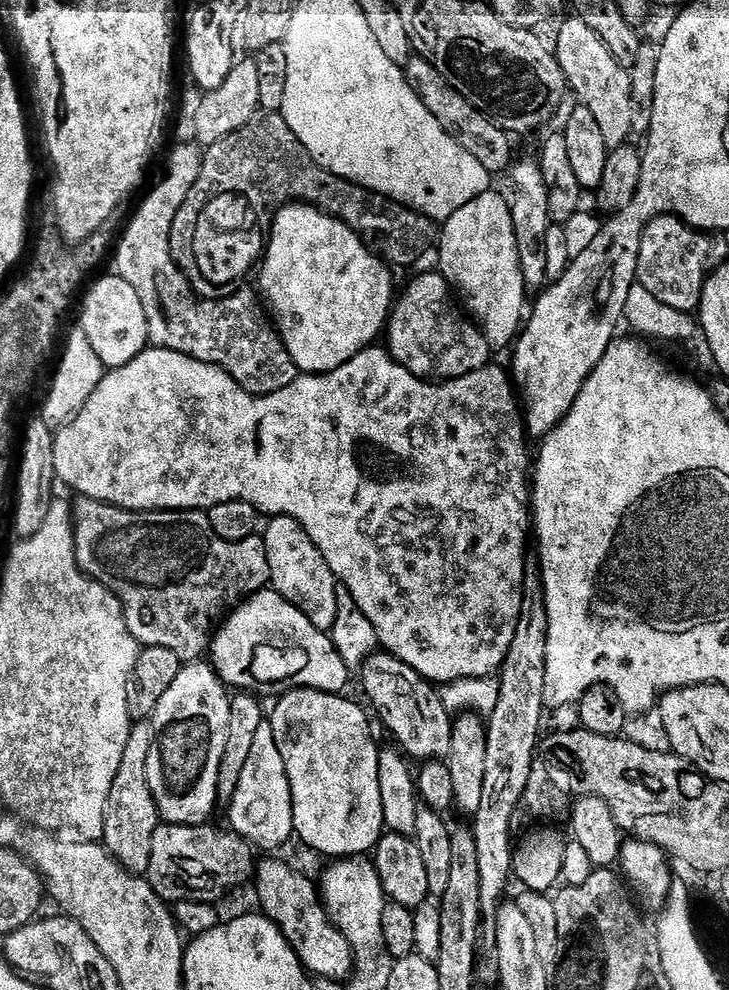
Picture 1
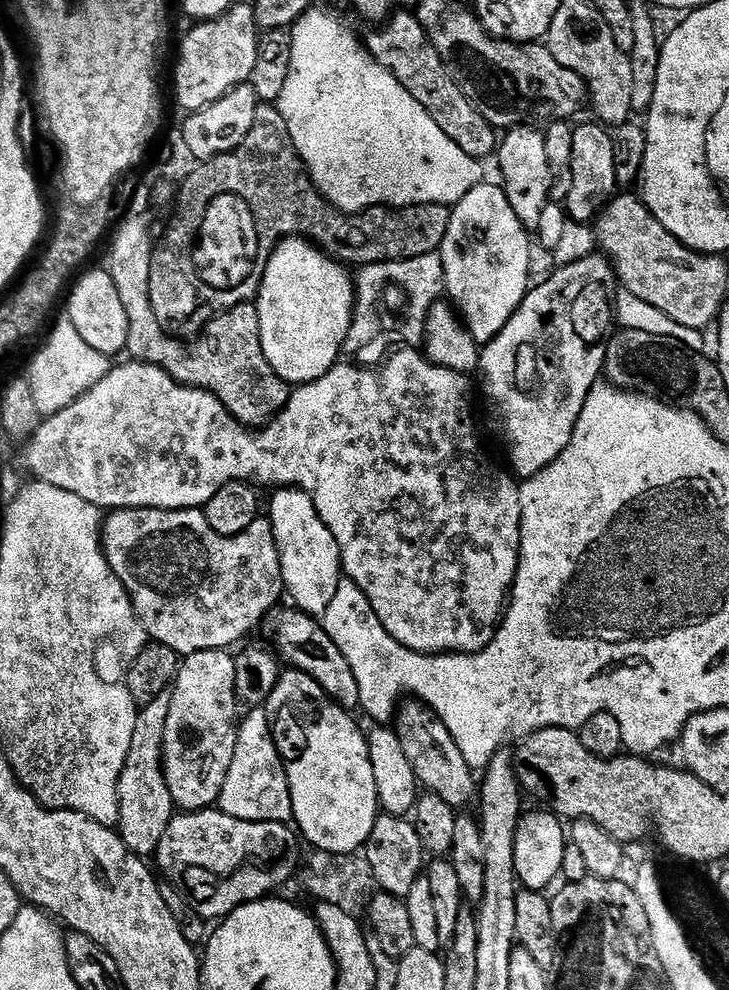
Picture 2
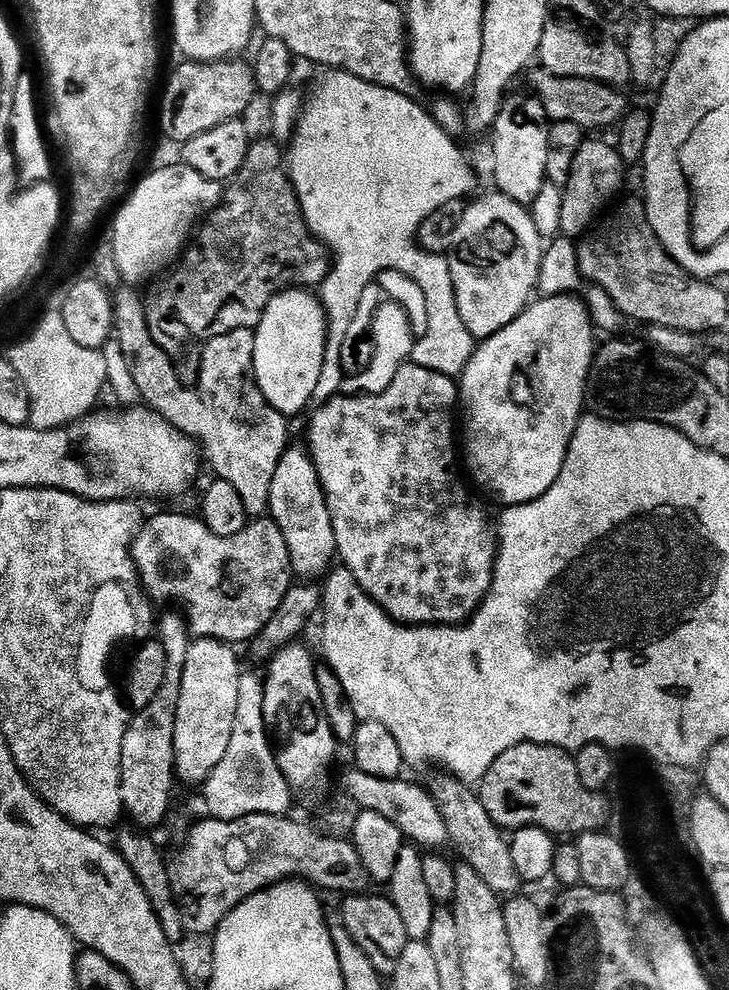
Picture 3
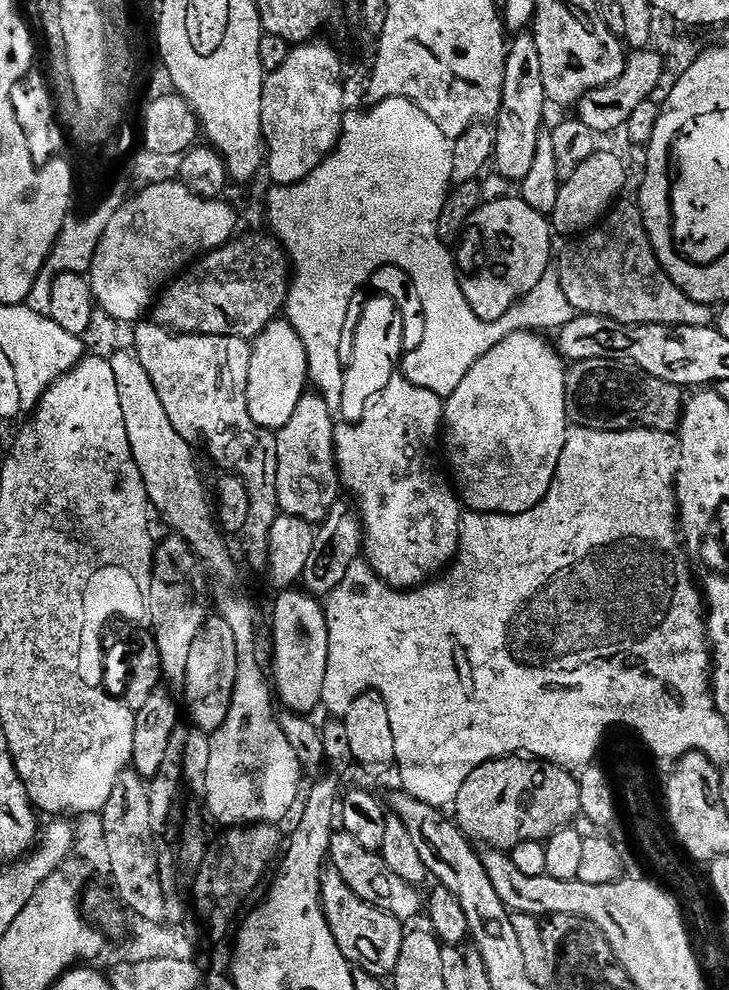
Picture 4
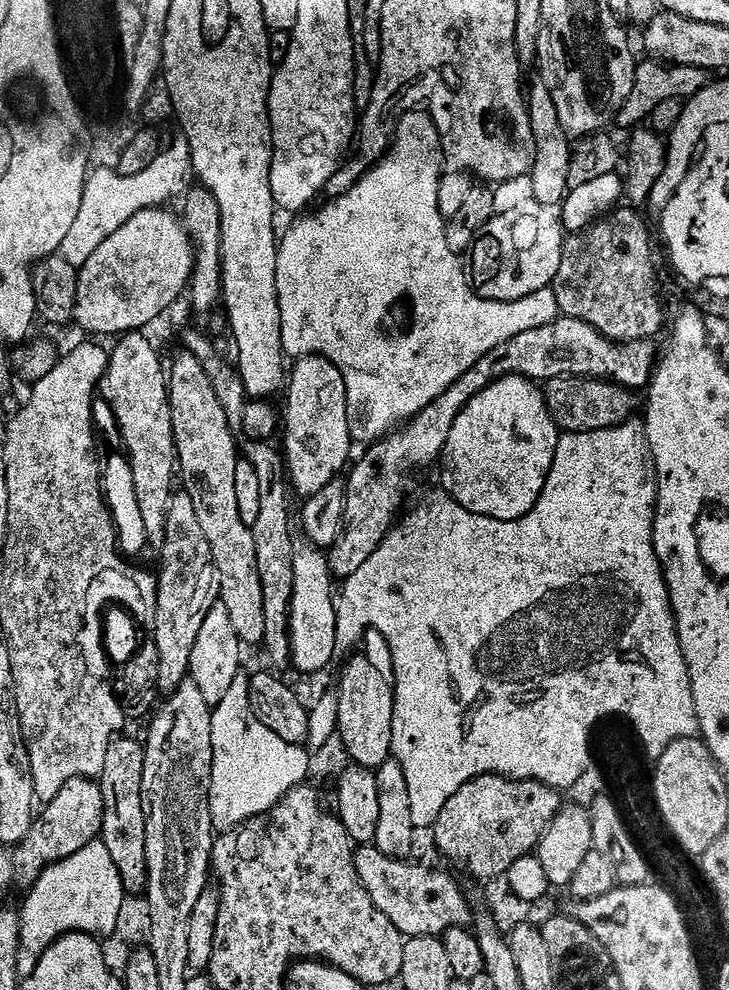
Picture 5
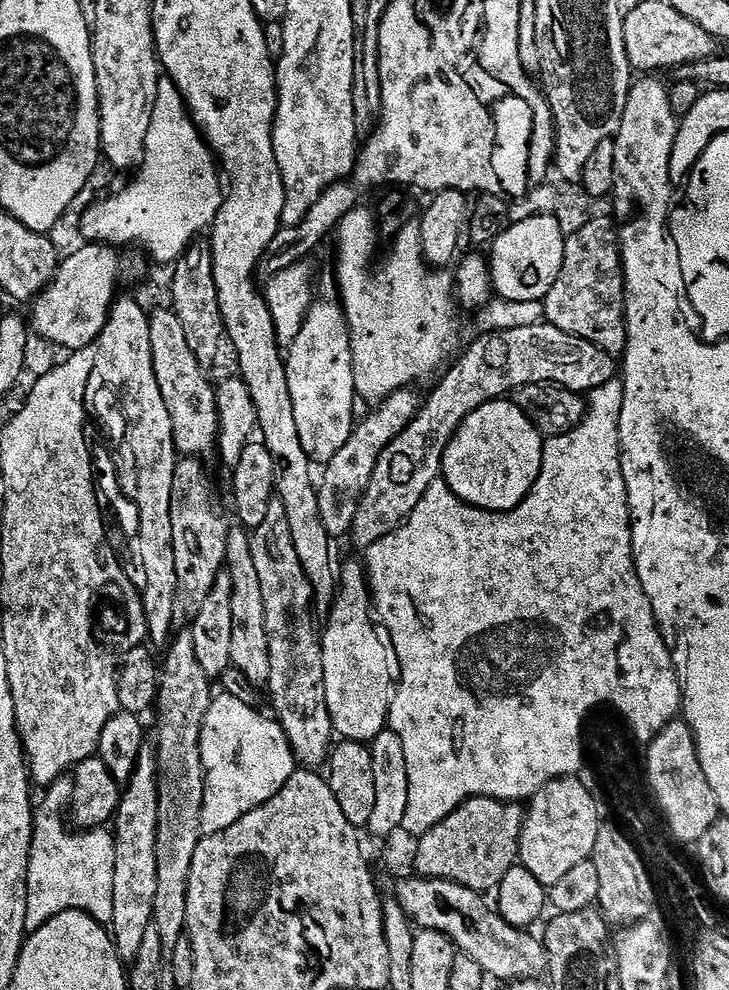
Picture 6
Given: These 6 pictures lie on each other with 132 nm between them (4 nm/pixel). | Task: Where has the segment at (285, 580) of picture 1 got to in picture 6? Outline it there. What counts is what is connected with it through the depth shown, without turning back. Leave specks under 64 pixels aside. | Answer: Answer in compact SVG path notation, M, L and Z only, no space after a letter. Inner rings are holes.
M335 279L324 280L321 284L319 281L318 296L319 299L313 303L312 308L306 314L306 318L302 322L302 328L298 330L298 336L294 338L292 344L287 345L284 369L286 370L286 382L290 382L290 402L294 402L294 418L298 421L298 438L302 438L302 450L306 450L306 454L311 458L313 465L323 466L330 462L330 458L334 458L334 454L338 454L338 450L342 450L342 446L346 446L346 442L350 438L350 434L354 427L354 421L357 419L356 404L358 405L358 397L356 394L356 383L354 382L354 366L352 365L352 351L350 350L348 322L344 318L343 307L341 307L336 301L338 296L337 281Z

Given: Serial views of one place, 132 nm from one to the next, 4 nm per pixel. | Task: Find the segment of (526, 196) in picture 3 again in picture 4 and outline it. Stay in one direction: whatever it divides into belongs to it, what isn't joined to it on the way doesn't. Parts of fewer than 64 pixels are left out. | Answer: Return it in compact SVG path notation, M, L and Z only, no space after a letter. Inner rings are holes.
M520 34L508 45L506 70L500 115L494 122L496 133L496 154L494 168L508 180L524 181L533 165L534 154L542 135L544 104L549 103L546 86L542 86L542 62L538 55L535 35ZM528 35L528 36L524 36Z

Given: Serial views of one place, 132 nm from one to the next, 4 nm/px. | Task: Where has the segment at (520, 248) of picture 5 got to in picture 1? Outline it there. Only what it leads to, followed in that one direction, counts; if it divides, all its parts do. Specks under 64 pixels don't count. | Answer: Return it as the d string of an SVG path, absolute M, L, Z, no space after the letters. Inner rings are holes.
M489 190L478 198L468 200L466 206L455 209L449 216L452 217L442 224L438 232L438 253L440 252L438 271L452 285L467 315L475 321L480 333L486 338L489 349L504 347L507 349L519 337L522 321L526 316L526 304L524 308L526 289L522 278L522 266L518 262L518 242L514 238L511 203L505 197L503 200L496 190Z

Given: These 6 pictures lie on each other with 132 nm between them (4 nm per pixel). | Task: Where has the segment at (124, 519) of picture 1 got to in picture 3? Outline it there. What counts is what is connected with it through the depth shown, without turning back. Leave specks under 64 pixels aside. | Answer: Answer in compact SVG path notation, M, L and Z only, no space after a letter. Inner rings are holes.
M164 512L161 516L152 516L143 521L142 527L136 540L132 543L132 561L136 563L136 575L140 577L141 585L149 597L157 605L168 604L164 606L176 606L172 604L181 604L184 607L183 615L186 617L186 627L193 637L201 640L223 640L225 644L240 646L240 643L251 642L255 640L256 635L274 618L274 610L282 606L282 598L291 590L294 583L294 573L292 571L292 562L290 560L290 550L286 544L286 538L282 536L282 530L270 518L256 518L247 524L243 530L233 536L219 536L211 532L204 524L203 519L192 516L183 516L180 512Z

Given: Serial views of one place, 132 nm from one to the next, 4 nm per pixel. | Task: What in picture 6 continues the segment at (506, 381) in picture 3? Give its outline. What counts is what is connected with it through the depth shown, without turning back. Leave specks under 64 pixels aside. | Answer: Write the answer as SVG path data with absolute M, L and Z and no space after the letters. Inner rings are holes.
M501 398L486 402L486 406L478 406L474 414L470 414L458 426L454 438L444 451L442 479L454 490L459 500L473 504L475 508L485 508L488 512L509 512L514 510L530 494L534 482L538 482L538 474L544 461L545 437L532 425L530 418L511 399Z

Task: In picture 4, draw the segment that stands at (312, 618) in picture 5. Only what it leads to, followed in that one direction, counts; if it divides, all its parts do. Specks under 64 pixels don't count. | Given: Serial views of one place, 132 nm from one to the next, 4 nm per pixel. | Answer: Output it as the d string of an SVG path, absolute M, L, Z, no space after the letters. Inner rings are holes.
M284 590L272 608L272 652L276 655L274 692L287 711L312 714L321 707L322 682L326 678L330 634L328 613L317 597L303 590Z

